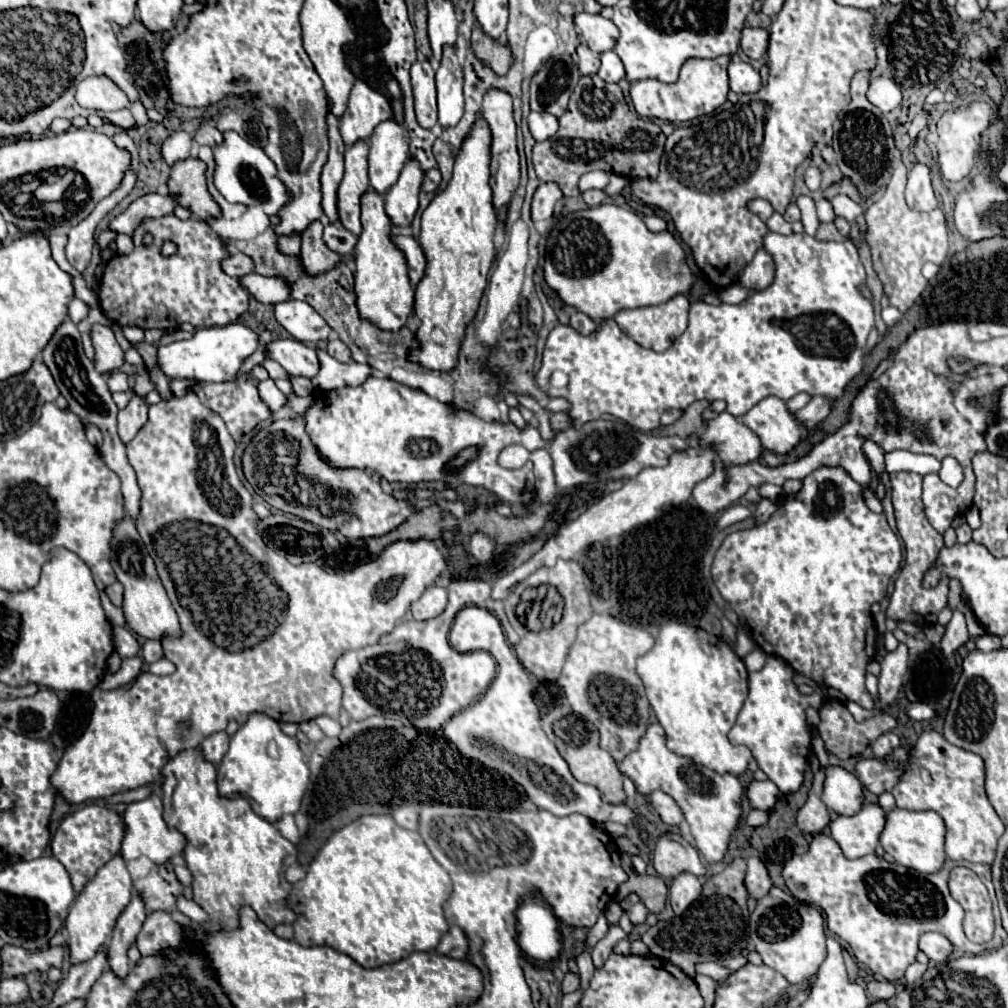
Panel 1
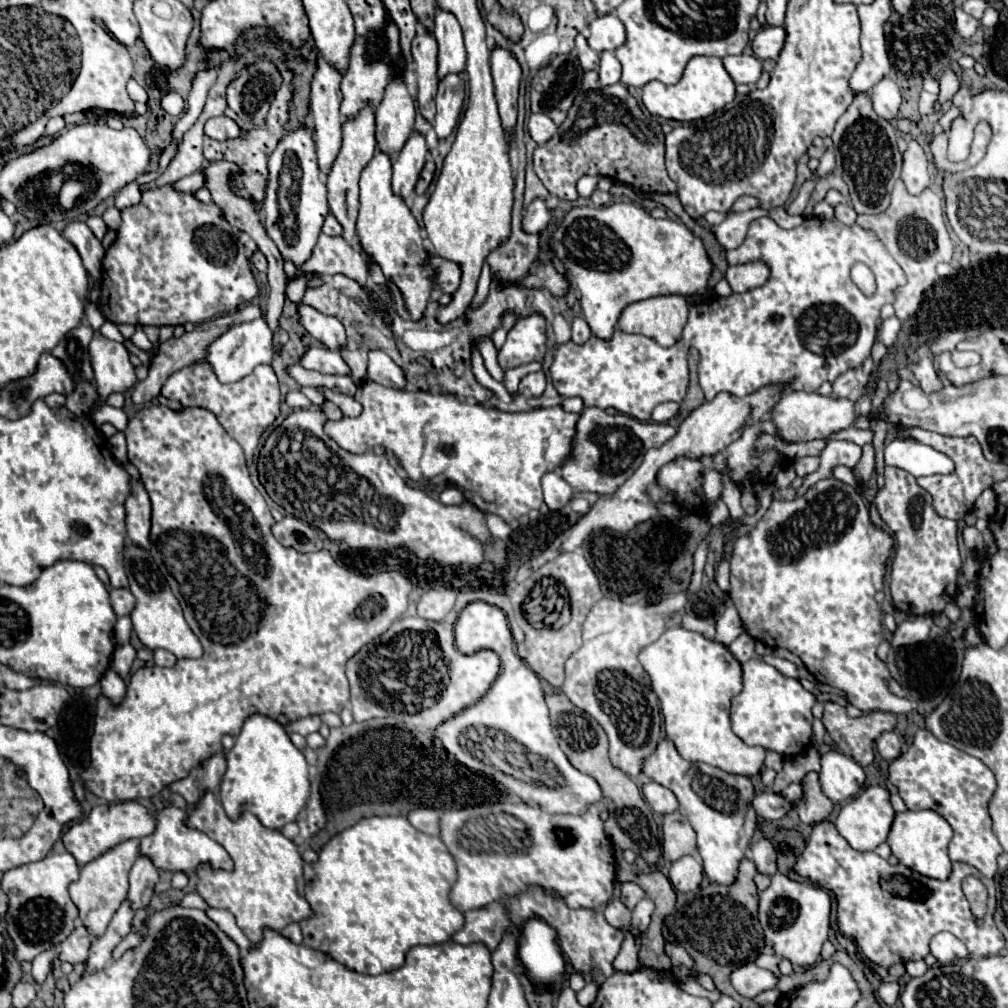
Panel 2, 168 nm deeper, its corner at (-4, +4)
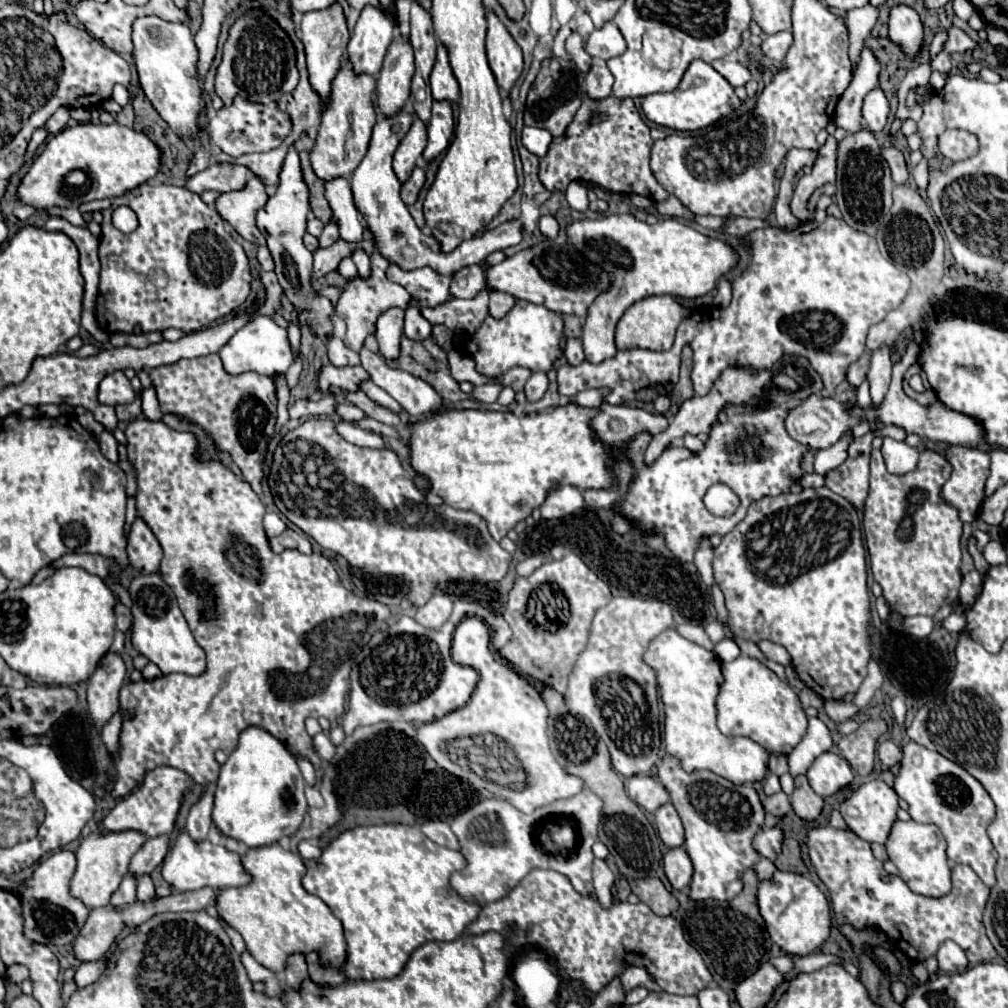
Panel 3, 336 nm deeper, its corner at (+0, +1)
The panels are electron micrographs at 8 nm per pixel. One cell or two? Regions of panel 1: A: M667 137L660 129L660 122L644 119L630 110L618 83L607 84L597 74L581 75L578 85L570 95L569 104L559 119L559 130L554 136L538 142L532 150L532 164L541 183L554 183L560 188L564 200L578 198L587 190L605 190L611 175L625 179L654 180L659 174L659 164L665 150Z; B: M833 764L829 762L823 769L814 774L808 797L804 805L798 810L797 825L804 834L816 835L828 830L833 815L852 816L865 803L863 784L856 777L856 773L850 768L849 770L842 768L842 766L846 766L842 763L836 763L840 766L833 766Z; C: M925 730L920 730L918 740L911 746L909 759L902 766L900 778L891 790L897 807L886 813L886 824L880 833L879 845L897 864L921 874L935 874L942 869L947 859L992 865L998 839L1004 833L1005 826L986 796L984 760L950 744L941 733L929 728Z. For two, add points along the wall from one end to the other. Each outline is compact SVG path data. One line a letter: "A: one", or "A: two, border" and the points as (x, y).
A: two, border (611, 174), (605, 170), (587, 171), (577, 181), (578, 194)
B: two, border (823, 769), (824, 778), (820, 799), (832, 815)
C: two, border (896, 807), (935, 811), (943, 820), (945, 827), (944, 852), (947, 858)

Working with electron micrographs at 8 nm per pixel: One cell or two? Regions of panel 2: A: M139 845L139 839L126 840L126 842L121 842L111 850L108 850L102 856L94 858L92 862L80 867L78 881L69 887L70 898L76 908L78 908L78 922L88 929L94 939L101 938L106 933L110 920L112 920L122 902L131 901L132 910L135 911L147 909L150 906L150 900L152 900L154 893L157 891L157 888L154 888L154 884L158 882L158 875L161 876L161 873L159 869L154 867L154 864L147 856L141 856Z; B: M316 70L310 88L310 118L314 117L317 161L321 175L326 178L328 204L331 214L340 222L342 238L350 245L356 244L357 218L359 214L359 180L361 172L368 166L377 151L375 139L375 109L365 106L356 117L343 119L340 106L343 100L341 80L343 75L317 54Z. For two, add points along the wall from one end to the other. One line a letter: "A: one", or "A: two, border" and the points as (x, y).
A: two, border (140, 855), (135, 859), (128, 873), (127, 899)
B: two, border (344, 120), (341, 126), (340, 148), (332, 161), (331, 169), (326, 177)

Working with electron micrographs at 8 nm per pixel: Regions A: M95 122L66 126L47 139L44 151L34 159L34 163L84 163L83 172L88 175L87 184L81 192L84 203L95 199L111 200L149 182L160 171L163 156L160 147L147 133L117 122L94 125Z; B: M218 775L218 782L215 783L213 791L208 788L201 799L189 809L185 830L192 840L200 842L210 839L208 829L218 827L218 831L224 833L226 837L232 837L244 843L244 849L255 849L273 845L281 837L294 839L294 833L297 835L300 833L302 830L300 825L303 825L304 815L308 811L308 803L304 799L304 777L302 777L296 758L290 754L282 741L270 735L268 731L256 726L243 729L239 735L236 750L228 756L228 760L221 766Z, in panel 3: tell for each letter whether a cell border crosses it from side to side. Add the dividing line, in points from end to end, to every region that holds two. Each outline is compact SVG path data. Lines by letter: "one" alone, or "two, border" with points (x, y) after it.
A: one
B: two, border (213, 791), (210, 816), (213, 826)

